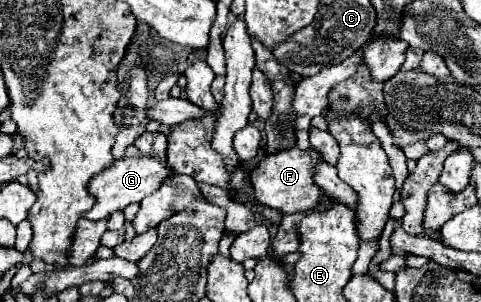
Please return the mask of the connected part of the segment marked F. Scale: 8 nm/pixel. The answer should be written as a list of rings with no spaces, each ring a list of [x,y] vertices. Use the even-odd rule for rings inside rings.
[[[292,148],[292,150],[278,152],[274,156],[266,156],[250,172],[250,180],[252,180],[254,192],[256,192],[256,202],[282,210],[284,214],[314,210],[322,198],[322,188],[314,182],[314,170],[320,162],[324,162],[324,160],[320,160],[320,154],[312,148],[308,148],[308,154],[306,154],[306,150]]]

